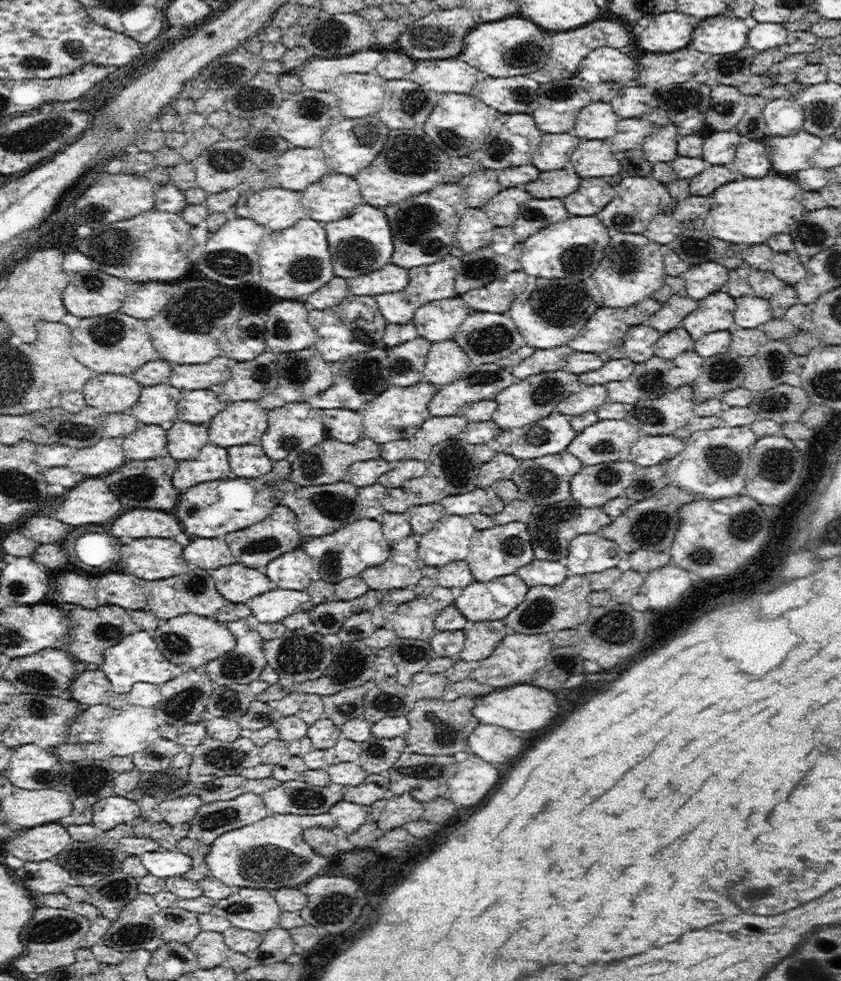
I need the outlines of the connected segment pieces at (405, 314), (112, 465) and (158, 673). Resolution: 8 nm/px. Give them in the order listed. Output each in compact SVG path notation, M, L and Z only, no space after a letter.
M448 253L432 264L408 269L409 283L404 290L375 296L383 317L388 323L408 324L413 322L416 309L419 306L435 300L456 297L458 294L455 291L455 276L460 264L460 257L454 257Z
M104 437L96 444L75 450L68 466L86 478L108 474L126 462L121 439Z
M138 630L123 638L116 646L107 648L102 656L101 664L97 667L102 669L104 674L108 676L113 691L116 692L115 696L121 698L138 682L161 686L168 680L182 674L186 669L166 660L150 633Z

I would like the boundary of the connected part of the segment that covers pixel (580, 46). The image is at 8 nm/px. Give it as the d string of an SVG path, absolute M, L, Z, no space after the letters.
M596 20L596 22L589 22L587 25L577 29L551 32L548 36L551 43L551 51L547 64L541 70L536 70L536 72L528 75L528 78L536 80L538 84L575 77L580 61L585 56L588 56L591 50L602 46L619 49L630 44L630 32L622 24L608 22L608 20Z

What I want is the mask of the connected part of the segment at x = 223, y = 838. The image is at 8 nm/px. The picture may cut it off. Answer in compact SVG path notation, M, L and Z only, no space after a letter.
M329 812L305 815L269 813L266 818L254 822L254 824L248 824L248 826L224 832L210 845L210 852L206 856L209 872L212 876L220 879L226 886L261 888L269 890L271 893L284 887L305 884L312 880L320 870L324 870L328 864L326 856L316 854L314 849L303 839L304 830L311 826L333 828L337 826L337 822L332 821Z

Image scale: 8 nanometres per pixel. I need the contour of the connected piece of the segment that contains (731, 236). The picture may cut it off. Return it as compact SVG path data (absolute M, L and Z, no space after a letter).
M774 168L764 178L744 178L732 184L724 184L712 195L714 202L709 214L704 217L703 226L710 236L716 236L720 240L728 240L734 244L766 242L768 236L784 232L803 214L801 203L794 202L803 198L802 188L796 184L796 180L780 174Z

